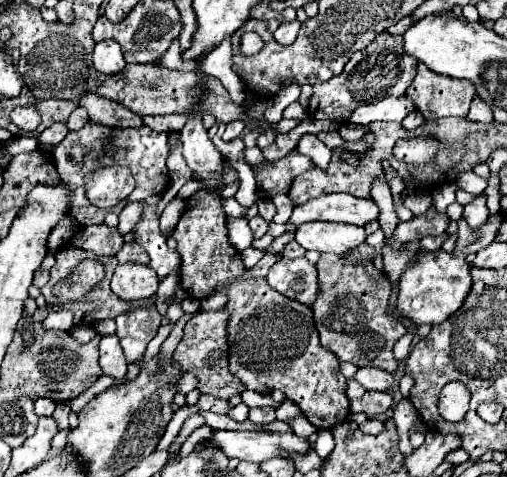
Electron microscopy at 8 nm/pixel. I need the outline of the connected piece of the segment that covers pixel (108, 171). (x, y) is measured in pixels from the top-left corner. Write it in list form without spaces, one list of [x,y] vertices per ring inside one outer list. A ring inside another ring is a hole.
[[[110,165],[96,169],[84,177],[86,183],[86,197],[92,205],[110,209],[122,201],[134,191],[136,181],[128,167],[122,165]]]

